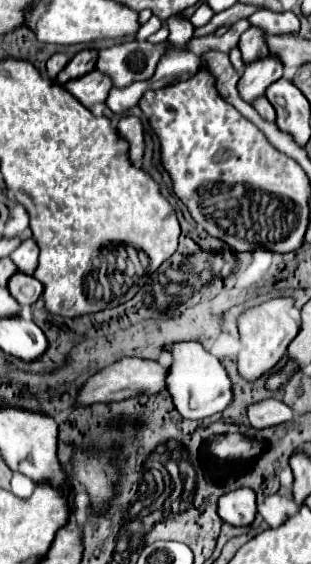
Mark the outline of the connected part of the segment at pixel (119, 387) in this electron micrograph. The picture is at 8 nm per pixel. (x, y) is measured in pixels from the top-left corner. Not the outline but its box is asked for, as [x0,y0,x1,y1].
[77,359,167,407]

